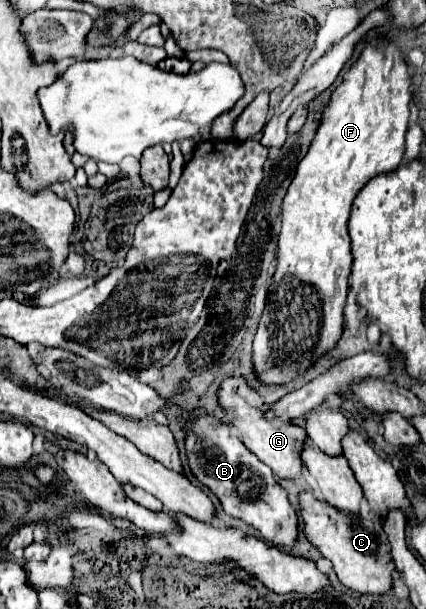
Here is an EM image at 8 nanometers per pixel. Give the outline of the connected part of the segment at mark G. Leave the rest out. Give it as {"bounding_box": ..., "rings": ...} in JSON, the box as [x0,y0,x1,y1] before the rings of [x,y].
{"bounding_box":[218,375,306,479],"rings":[[[240,375],[226,377],[218,389],[218,403],[222,405],[222,409],[226,413],[232,411],[230,425],[238,429],[242,443],[252,453],[256,453],[258,459],[262,459],[274,471],[274,475],[278,475],[282,479],[296,479],[302,475],[300,449],[306,441],[304,429],[294,425],[292,421],[268,421],[268,419],[264,419],[264,413],[270,409],[270,405],[264,401],[264,397],[258,391],[254,391],[248,385],[246,377],[240,377]]]}

